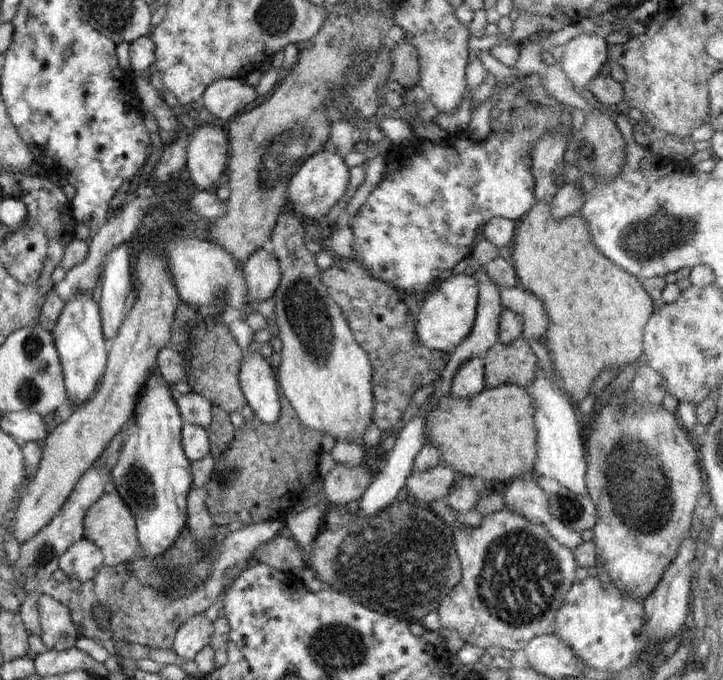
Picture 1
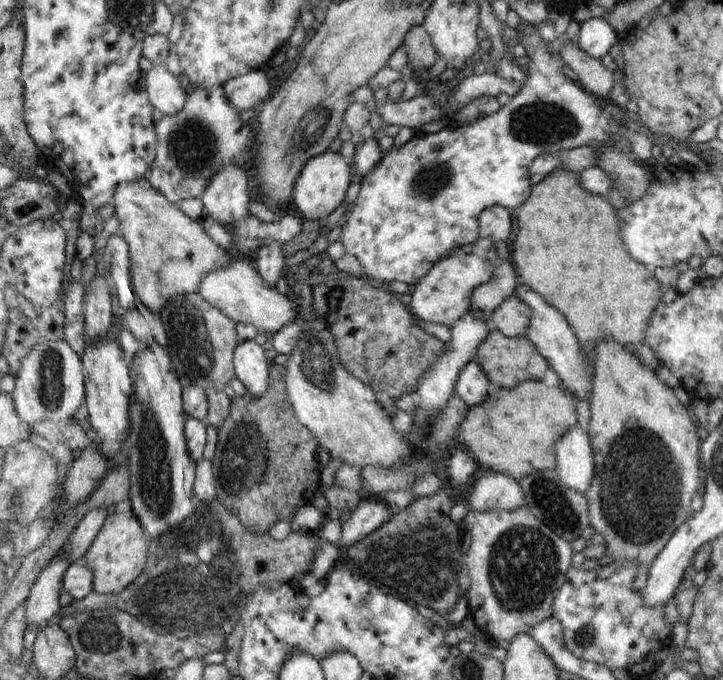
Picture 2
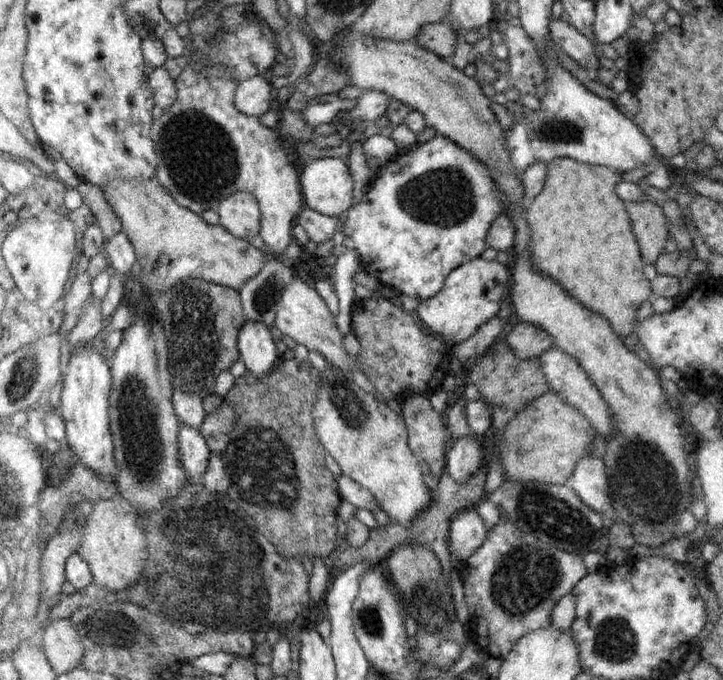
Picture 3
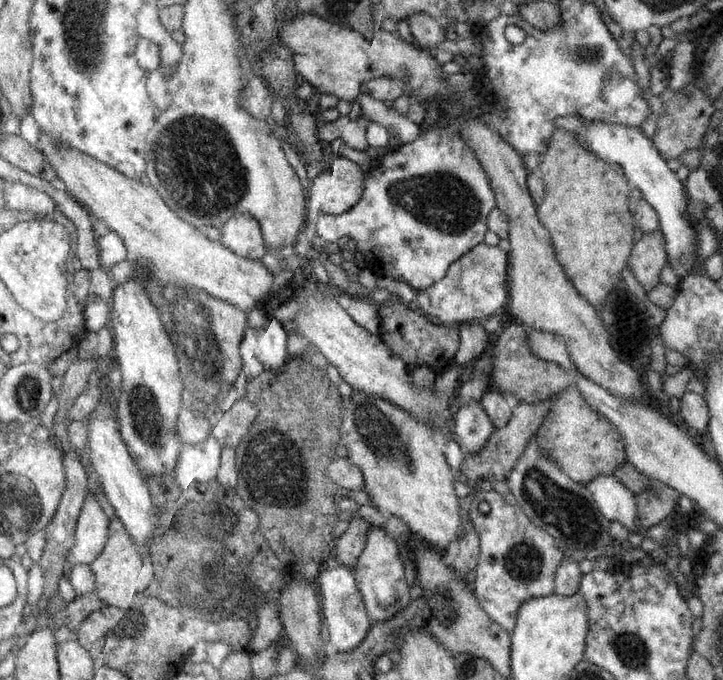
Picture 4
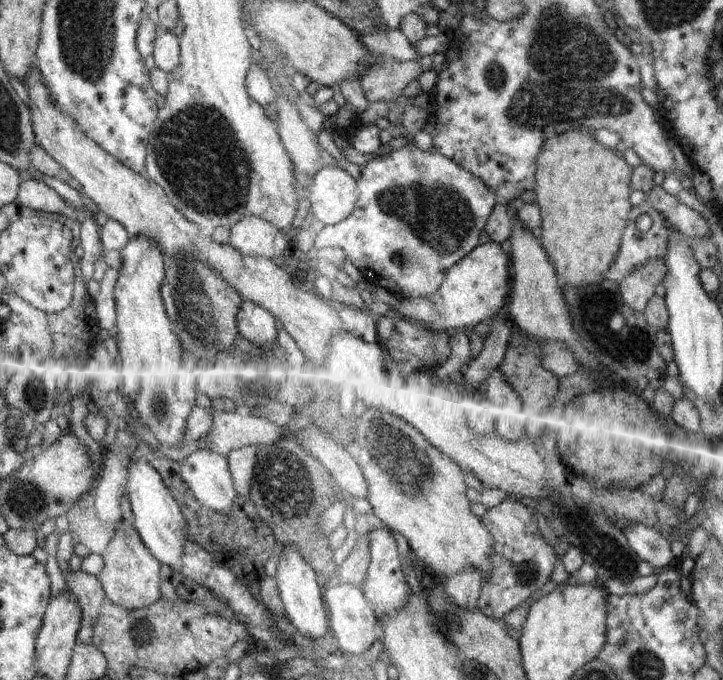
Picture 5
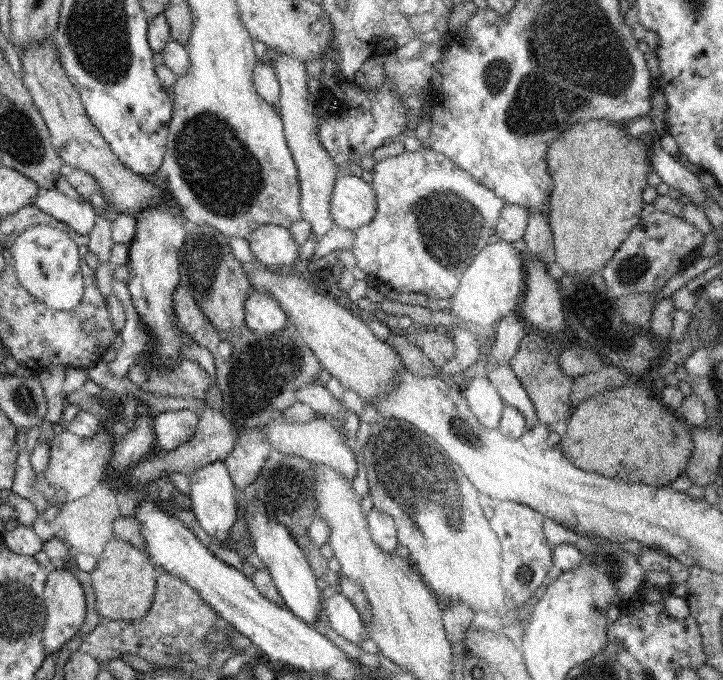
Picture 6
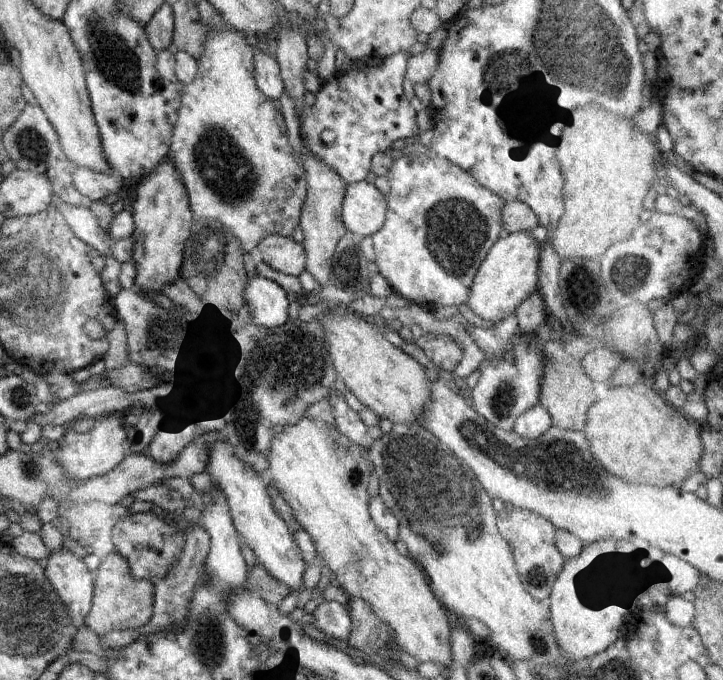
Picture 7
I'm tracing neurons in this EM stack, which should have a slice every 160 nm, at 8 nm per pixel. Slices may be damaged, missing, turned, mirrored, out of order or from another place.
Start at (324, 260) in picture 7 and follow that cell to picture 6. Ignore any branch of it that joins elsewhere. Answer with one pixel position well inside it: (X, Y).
(317, 173)

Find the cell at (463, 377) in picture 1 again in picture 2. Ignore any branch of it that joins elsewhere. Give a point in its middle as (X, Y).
(472, 387)

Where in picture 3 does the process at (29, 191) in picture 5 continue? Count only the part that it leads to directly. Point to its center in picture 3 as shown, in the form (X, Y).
(14, 177)

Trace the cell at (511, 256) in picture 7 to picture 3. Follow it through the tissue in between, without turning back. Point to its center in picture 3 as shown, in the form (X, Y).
(474, 293)

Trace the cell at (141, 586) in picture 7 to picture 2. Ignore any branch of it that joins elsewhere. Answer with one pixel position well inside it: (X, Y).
(119, 553)

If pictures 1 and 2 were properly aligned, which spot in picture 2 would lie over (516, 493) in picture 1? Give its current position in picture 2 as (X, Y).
(520, 488)

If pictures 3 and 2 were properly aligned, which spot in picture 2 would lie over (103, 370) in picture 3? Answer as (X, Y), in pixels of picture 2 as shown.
(123, 379)

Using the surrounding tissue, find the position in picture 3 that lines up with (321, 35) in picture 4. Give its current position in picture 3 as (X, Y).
(326, 30)

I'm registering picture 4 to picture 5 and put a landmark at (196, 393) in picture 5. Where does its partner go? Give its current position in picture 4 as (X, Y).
(187, 401)

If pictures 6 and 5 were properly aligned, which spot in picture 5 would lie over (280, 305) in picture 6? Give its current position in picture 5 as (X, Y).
(274, 304)

